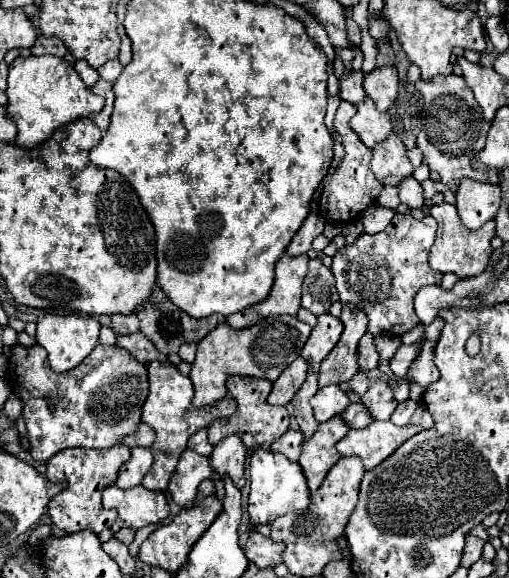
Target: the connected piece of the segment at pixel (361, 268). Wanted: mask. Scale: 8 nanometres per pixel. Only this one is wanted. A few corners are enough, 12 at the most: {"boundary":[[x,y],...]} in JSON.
{"boundary":[[395,212],[333,256],[343,304],[367,332],[417,326],[419,288],[427,264],[433,216]]}

